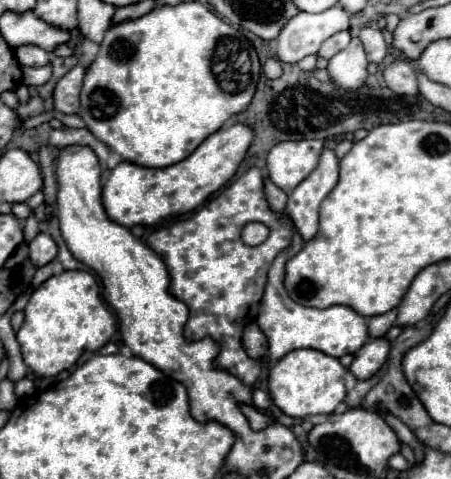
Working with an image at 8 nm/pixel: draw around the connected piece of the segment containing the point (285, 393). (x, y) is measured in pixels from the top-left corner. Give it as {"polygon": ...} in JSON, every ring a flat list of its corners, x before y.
{"polygon":[[293,350,269,372,269,394,279,410,293,418,303,418,309,414,333,414,339,402,345,398,345,374,347,370,333,356,319,350]]}

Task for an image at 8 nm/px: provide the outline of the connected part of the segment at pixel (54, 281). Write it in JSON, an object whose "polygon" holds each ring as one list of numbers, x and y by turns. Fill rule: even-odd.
{"polygon":[[65,270,63,274,51,276,45,280,29,298,29,304,25,308,25,322,21,330,17,332,17,342,21,346,21,354,25,364,41,376,57,376,61,370,69,370,83,352,95,352,101,346,112,340,117,329,116,320,110,309,105,306,101,298,99,282,93,274,85,270]]}

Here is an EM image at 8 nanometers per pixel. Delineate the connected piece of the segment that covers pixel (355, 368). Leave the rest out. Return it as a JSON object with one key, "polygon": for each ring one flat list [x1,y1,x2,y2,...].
{"polygon":[[375,338,375,340,363,344,353,354,353,362,351,362,349,370,357,380,367,380,385,364,387,354,389,354,389,340]]}

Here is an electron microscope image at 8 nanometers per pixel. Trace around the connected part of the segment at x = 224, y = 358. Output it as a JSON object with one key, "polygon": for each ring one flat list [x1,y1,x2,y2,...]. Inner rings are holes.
{"polygon":[[249,168,215,198,189,218,177,220,167,228,157,228,147,238,147,244,163,256,171,274,171,292,189,308,189,320,183,332,185,338,213,338,221,346,213,366,237,376,245,386,253,386,261,374,261,360,247,356,241,336,249,322,251,306,259,304,263,296,267,272,275,256,291,244,293,222,287,214,279,216,269,208,263,192,263,172,259,168],[247,222,261,222,269,228,269,236,263,244,243,244,241,228]]}

